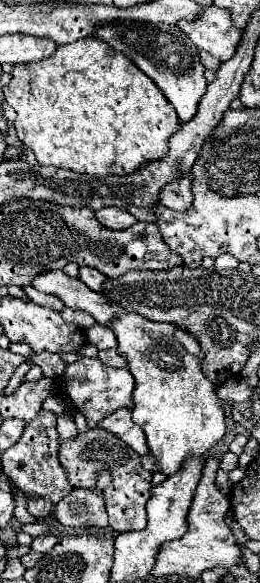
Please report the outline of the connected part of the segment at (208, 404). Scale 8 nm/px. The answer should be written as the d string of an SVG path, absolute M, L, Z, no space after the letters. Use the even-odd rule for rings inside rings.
M62 271L38 275L32 287L60 297L66 307L88 311L96 323L114 331L118 355L126 359L126 367L136 381L132 419L144 429L150 455L158 461L160 473L174 475L188 455L212 453L212 447L226 433L226 417L216 395L216 385L210 383L200 369L204 353L198 341L186 329L172 323L150 321L138 313L126 313L118 305L110 303L102 293L90 291L90 287L86 287L80 279L70 279Z

